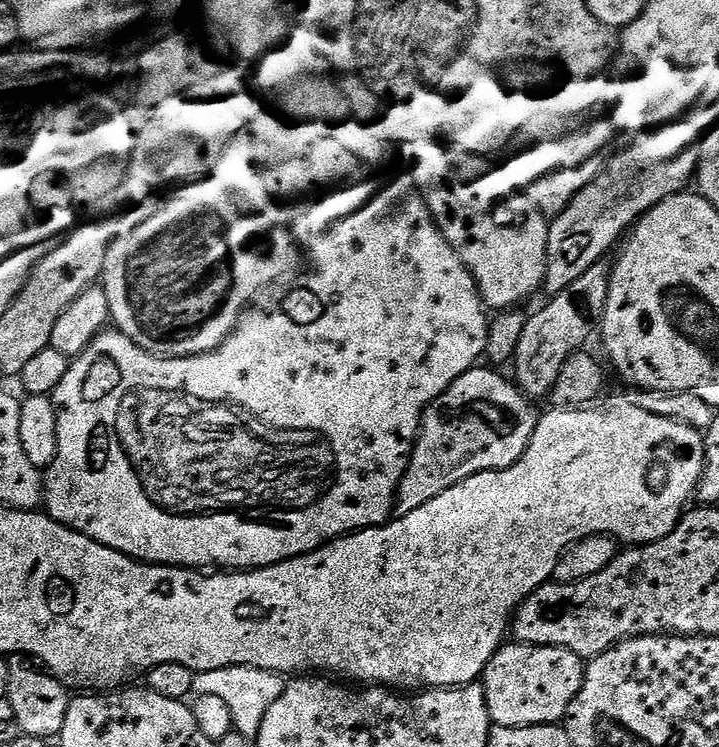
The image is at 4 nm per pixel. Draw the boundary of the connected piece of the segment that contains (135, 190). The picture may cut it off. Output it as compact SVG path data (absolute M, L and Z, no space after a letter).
M177 98L167 100L151 109L148 121L139 125L136 132L136 145L132 151L132 157L128 160L128 170L122 185L125 192L132 200L144 200L151 192L164 188L167 184L171 186L183 186L195 184L213 175L214 169L220 163L224 149L227 148L230 139L230 130L226 122L222 122L222 114L218 106L211 99L192 100L196 98Z

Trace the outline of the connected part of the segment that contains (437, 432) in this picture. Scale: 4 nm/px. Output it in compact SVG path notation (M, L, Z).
M488 366L471 368L424 411L420 419L420 433L416 435L416 445L408 460L408 469L400 483L400 491L396 493L395 507L401 513L426 506L426 502L438 498L438 494L450 490L450 486L458 486L458 482L466 478L483 472L500 472L503 468L514 466L522 458L530 446L530 438L534 438L538 412L530 408L529 401L511 379L503 380L496 372L499 371Z

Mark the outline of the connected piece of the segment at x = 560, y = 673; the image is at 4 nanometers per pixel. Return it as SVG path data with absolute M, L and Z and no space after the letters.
M519 642L501 646L484 667L482 683L488 717L497 728L560 724L584 684L585 661L565 648L541 648Z

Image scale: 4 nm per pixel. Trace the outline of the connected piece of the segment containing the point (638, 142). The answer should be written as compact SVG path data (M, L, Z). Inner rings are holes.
M667 124L650 133L639 133L631 140L633 141L622 149L612 161L610 161L611 159L607 161L606 167L588 187L579 189L579 192L571 197L572 205L556 221L551 221L548 230L548 261L544 275L544 288L547 291L550 290L549 293L555 294L566 290L566 286L574 286L574 282L578 282L578 278L582 278L582 274L586 274L586 270L590 270L590 266L605 259L609 255L608 251L616 243L618 243L617 245L621 243L625 233L641 217L664 201L683 193L690 178L693 179L699 169L700 154L697 143L692 143L681 135L675 124Z

